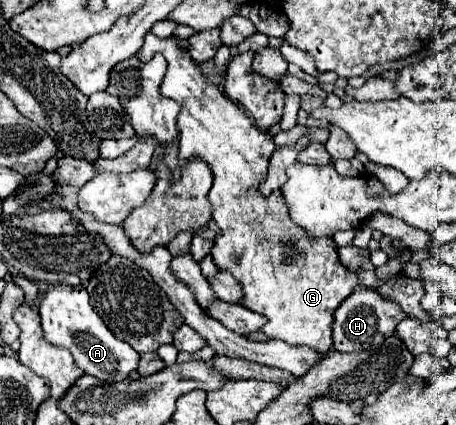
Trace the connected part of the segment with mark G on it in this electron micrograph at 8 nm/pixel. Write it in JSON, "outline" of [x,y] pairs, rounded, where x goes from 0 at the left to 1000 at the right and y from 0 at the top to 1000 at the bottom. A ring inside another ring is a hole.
{"outline":[[[320,75],[320,99],[303,122],[303,136],[311,146],[325,146],[342,122],[355,122],[368,146],[364,179],[351,198],[351,221],[399,245],[399,264],[390,268],[390,386],[412,381],[412,372],[421,367],[439,367],[461,391],[469,414],[469,433],[461,447],[465,513],[474,532],[487,541],[487,551],[474,555],[465,584],[465,607],[474,626],[482,635],[500,635],[535,673],[531,720],[588,748],[570,781],[579,781],[592,795],[636,800],[640,814],[684,814],[693,828],[715,833],[728,814],[732,729],[776,687],[785,649],[746,621],[741,584],[724,555],[680,560],[662,532],[640,522],[627,471],[614,447],[601,447],[592,461],[575,461],[566,452],[566,438],[579,428],[588,405],[588,376],[605,348],[596,320],[579,306],[566,306],[553,278],[544,278],[531,254],[522,254],[504,231],[496,231],[496,221],[443,174],[443,165],[417,136],[412,118],[386,104],[382,85],[346,89],[338,85],[338,75]]]}

